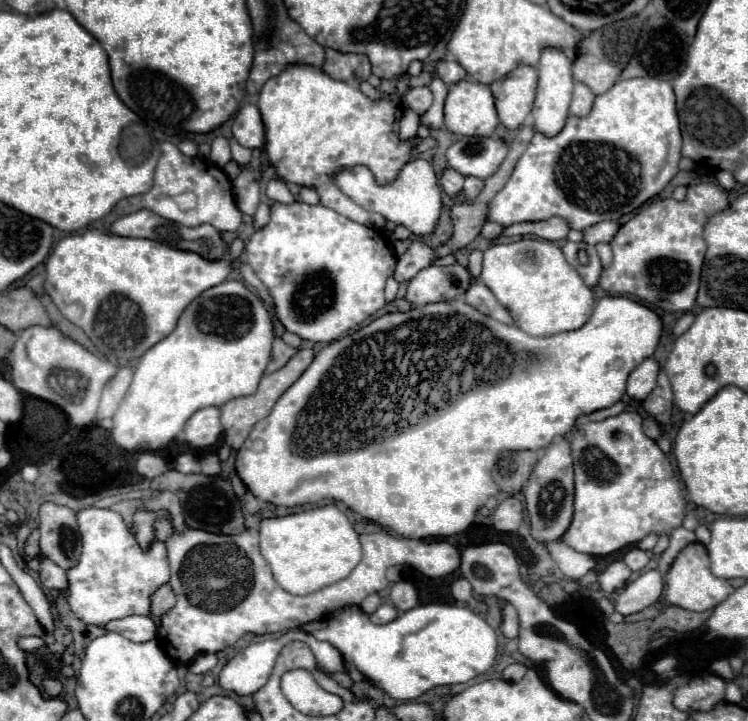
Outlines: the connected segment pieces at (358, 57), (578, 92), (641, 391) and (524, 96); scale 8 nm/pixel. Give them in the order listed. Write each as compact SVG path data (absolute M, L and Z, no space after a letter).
M326 48L326 60L322 72L334 80L348 84L360 84L370 76L370 62L362 54L342 54L332 48Z
M576 84L574 86L574 98L570 104L570 114L576 114L578 118L584 118L584 114L588 114L588 110L592 110L592 102L594 102L594 94L588 86L584 84Z
M646 358L630 376L628 376L628 386L626 386L626 394L636 400L642 402L656 386L656 376L658 376L658 362L654 358Z
M518 66L502 82L490 84L498 118L506 128L520 128L532 110L532 98L536 94L536 68Z

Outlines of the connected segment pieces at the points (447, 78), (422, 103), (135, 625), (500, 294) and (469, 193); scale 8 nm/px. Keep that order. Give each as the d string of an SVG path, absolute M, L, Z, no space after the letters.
M440 60L438 64L436 64L436 72L438 72L438 76L448 84L448 86L454 86L456 82L460 82L460 80L464 80L468 74L466 74L466 70L456 62L456 60Z
M426 86L424 88L410 88L410 92L404 98L404 104L408 108L412 108L414 112L418 112L418 114L426 112L432 106L432 92L430 92L430 88L426 88Z
M128 616L106 624L108 632L118 632L132 642L148 642L156 638L156 622L150 616Z
M522 238L488 248L484 252L480 280L496 294L498 302L510 310L514 324L530 336L552 336L578 330L592 316L596 302L580 274L568 266L562 250L548 240Z
M472 176L466 178L466 182L464 182L464 194L466 194L466 200L470 202L470 200L476 198L482 191L484 184L484 181L479 178L474 178Z

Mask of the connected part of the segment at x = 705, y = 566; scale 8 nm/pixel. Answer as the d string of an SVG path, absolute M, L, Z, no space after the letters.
M692 542L688 544L688 548L682 548L680 554L676 556L676 560L670 566L668 572L668 580L666 580L666 602L684 610L692 610L692 612L704 612L704 610L712 610L716 604L720 604L724 598L728 598L728 594L732 594L732 586L728 580L716 578L710 572L710 560L708 560L708 552L704 548L704 544L700 542Z

